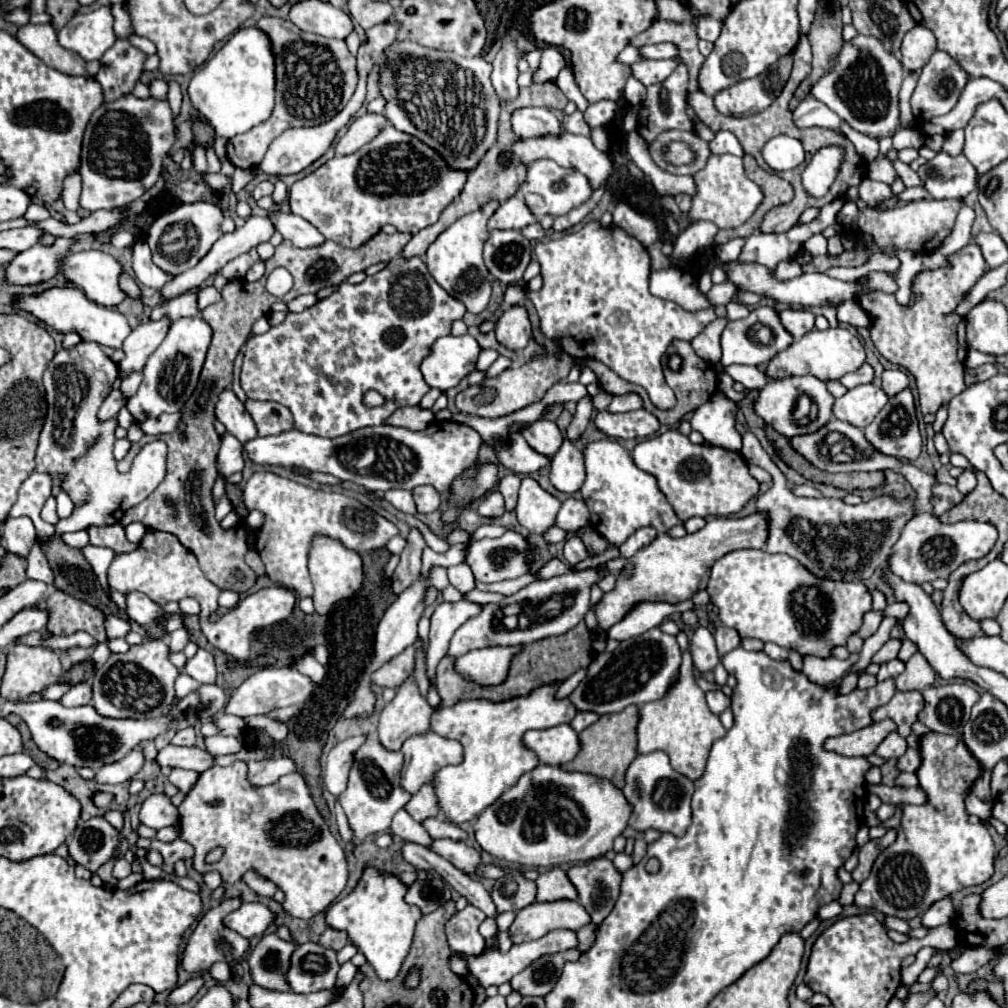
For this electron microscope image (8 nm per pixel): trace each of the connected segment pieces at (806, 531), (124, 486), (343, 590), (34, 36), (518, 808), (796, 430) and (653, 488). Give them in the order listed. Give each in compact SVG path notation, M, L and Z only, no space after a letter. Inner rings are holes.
M746 431L742 439L744 439L742 455L746 455L752 463L764 467L774 479L772 489L756 497L756 511L768 515L768 539L764 551L788 553L818 577L834 581L870 579L872 573L880 567L880 563L888 559L904 525L914 515L914 501L912 499L894 501L892 497L876 497L868 503L846 505L842 499L832 497L820 499L796 497L786 487L786 479L782 477L780 469L772 463L770 455L760 447L754 433Z
M78 343L78 345L70 347L70 349L58 349L54 353L54 357L50 359L46 371L44 371L48 415L46 415L46 421L44 421L44 427L42 427L42 433L40 433L38 451L36 451L36 471L42 471L42 473L64 473L66 481L64 481L62 489L74 501L72 515L68 519L60 519L56 523L56 535L88 529L92 525L118 523L122 519L122 515L130 507L134 507L140 501L144 501L162 483L162 479L166 475L166 443L164 441L146 443L138 451L138 455L134 457L132 469L128 473L118 473L116 459L112 455L114 441L116 441L116 437L114 437L116 419L110 419L110 421L102 423L96 417L100 405L104 403L104 399L112 391L114 375L116 375L116 363L112 363L110 357L106 357L102 353L100 345L94 345L94 343ZM94 439L96 439L96 445L88 447L88 443L94 441Z
M316 535L312 539L312 547L308 553L308 569L314 583L314 609L320 615L328 615L330 609L342 601L342 597L350 597L350 593L358 591L358 585L362 585L362 559L356 551L344 547L338 539Z
M24 25L18 31L18 41L22 41L22 45L26 45L26 49L30 49L38 59L42 59L46 65L50 65L52 69L66 73L66 75L84 75L88 77L82 57L78 57L78 53L64 49L62 45L58 45L58 37L52 25Z
M540 763L480 813L474 835L478 845L496 859L526 867L554 867L602 857L628 825L628 817L630 805L610 781Z
M804 375L804 377L786 377L786 379L780 379L780 381L768 381L766 387L758 391L756 413L758 413L768 425L772 425L776 433L784 435L786 439L792 439L792 437L810 435L810 433L816 433L818 429L822 429L822 427L830 421L830 417L832 417L832 405L834 405L834 397L826 391L826 383L824 383L824 381L818 381L816 377ZM800 395L808 395L808 397L812 399L812 403L816 403L816 407L818 407L818 417L816 417L816 421L808 423L806 427L796 425L796 421L792 419L792 413L794 413L794 407L796 407L796 401L798 401Z
M598 439L590 441L584 447L584 463L586 463L586 483L582 485L582 499L590 507L590 525L602 537L606 537L612 545L622 545L634 531L640 527L654 527L658 533L666 533L674 525L682 525L672 505L662 497L654 477L650 473L638 469L630 457L630 453L616 443L614 439Z

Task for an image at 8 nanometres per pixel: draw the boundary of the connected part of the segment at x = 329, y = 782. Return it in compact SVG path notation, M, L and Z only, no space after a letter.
M364 735L350 737L334 745L334 749L330 751L324 773L320 775L320 783L334 797L340 797L340 793L346 789L346 777L350 771L350 761L354 761L354 749L358 749L358 745L362 745L364 739L366 739Z

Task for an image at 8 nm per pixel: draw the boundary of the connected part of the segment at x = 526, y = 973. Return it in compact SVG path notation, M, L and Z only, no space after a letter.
M568 949L568 951L562 951L562 953L540 957L532 965L528 965L522 973L512 977L510 985L520 995L544 997L554 989L560 973L562 973L564 963L576 961L578 957L580 957L578 949Z

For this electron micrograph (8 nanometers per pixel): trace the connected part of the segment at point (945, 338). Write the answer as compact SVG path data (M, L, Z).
M976 243L966 245L958 253L950 255L950 267L936 269L936 271L922 271L914 279L914 291L916 291L916 303L914 307L902 307L896 303L894 295L886 293L868 293L858 295L860 307L872 317L872 343L876 349L894 365L906 367L918 383L920 391L920 407L922 413L936 413L942 405L946 405L952 397L964 391L964 359L966 359L966 321L958 315L954 315L954 309L964 299L964 295L974 287L974 283L986 273L986 261L982 257L982 251Z

